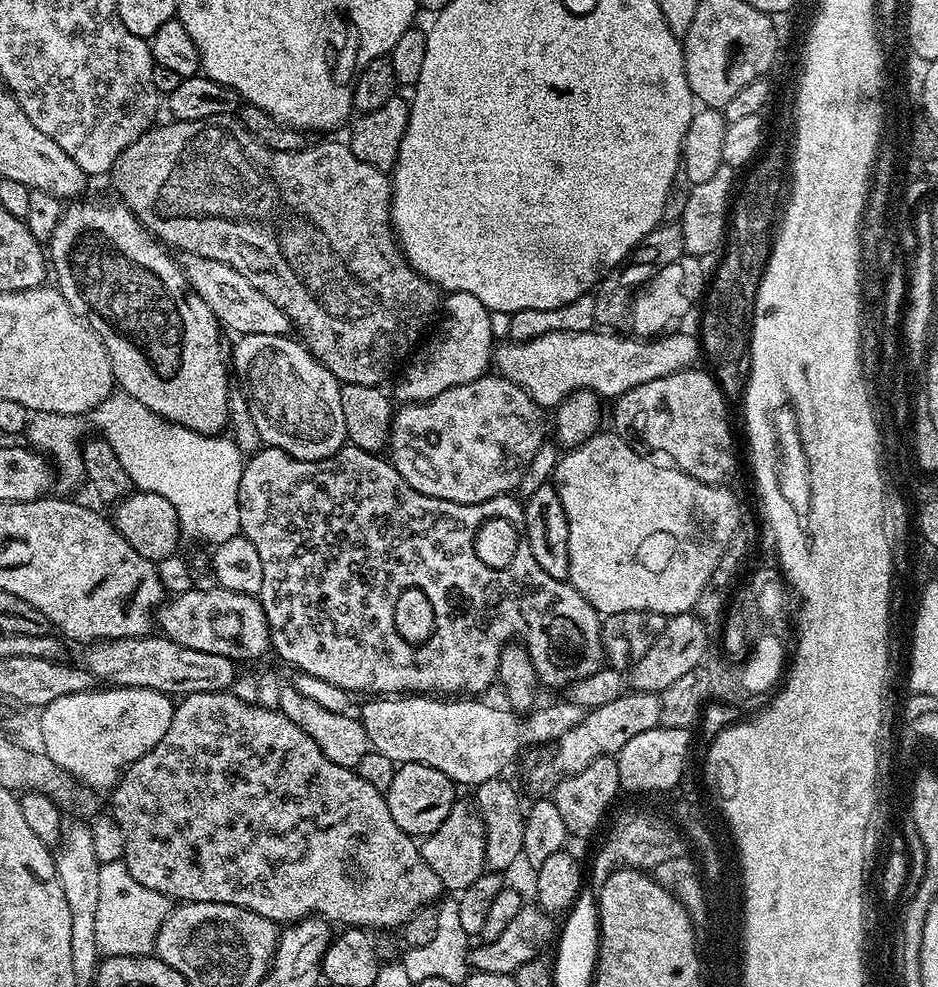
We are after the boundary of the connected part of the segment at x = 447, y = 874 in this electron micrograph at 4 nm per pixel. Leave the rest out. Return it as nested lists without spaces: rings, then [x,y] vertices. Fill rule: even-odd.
[[[457,799],[450,814],[446,814],[446,822],[434,830],[434,834],[423,837],[420,844],[422,858],[426,858],[426,866],[438,874],[445,889],[449,893],[459,894],[466,886],[470,886],[486,872],[484,855],[486,854],[486,834],[480,813],[476,811],[471,799]]]

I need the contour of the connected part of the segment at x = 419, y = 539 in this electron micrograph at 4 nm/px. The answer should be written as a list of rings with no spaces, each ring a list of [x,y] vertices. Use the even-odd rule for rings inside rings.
[[[347,446],[341,452],[328,456],[325,460],[295,460],[288,452],[280,448],[264,448],[253,456],[247,457],[240,483],[240,531],[252,541],[258,550],[262,562],[262,582],[259,595],[262,597],[264,612],[268,615],[268,626],[273,633],[280,636],[293,636],[296,640],[276,640],[270,644],[271,651],[277,652],[288,664],[293,664],[300,672],[313,676],[316,680],[325,680],[336,688],[345,688],[348,692],[372,692],[368,694],[467,694],[476,696],[482,693],[497,679],[499,659],[503,647],[512,641],[521,643],[527,650],[537,679],[544,685],[554,688],[567,687],[577,680],[600,670],[605,663],[604,646],[600,642],[600,629],[602,620],[600,614],[594,609],[569,581],[552,584],[546,572],[537,568],[530,570],[516,570],[509,568],[502,571],[493,571],[480,560],[478,552],[478,533],[486,519],[486,506],[480,503],[456,503],[449,500],[439,500],[433,496],[423,496],[414,490],[398,474],[396,467],[387,459],[379,460],[377,453],[364,448]],[[482,577],[482,584],[476,596],[476,580]],[[416,587],[424,594],[434,612],[433,632],[426,642],[420,645],[411,645],[398,634],[394,623],[395,611],[391,609],[392,600],[399,600],[404,590]]]

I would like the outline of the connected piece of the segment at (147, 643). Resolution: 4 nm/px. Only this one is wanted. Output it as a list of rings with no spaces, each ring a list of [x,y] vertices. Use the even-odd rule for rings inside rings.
[[[162,634],[93,641],[85,648],[80,662],[93,679],[115,687],[150,688],[171,696],[229,691],[238,668],[225,655],[190,650]]]

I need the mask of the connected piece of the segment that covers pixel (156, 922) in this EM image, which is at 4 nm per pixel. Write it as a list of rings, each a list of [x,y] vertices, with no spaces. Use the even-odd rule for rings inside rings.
[[[122,862],[101,863],[98,874],[98,915],[94,934],[104,956],[146,956],[155,949],[156,935],[170,911],[169,897],[142,886]]]

